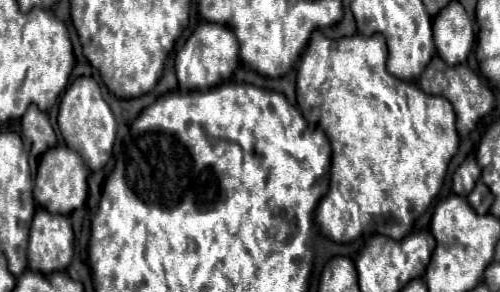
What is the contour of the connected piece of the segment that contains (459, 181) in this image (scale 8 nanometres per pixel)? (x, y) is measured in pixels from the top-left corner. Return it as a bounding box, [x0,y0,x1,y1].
[453,156,481,196]

